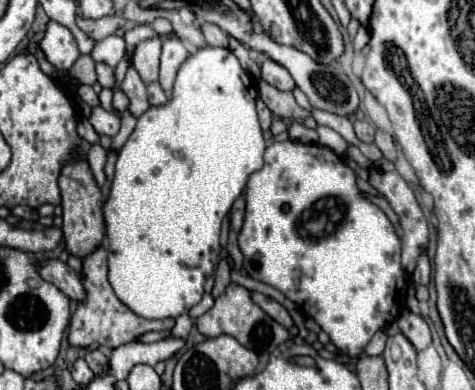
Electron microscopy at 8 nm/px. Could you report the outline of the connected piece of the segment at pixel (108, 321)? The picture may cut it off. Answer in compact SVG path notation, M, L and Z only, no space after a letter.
M98 247L92 255L84 259L84 289L86 289L86 301L78 303L72 319L70 319L70 333L68 341L76 347L88 347L88 345L108 345L108 347L120 347L124 343L136 341L146 331L170 331L174 327L174 319L166 321L150 321L136 313L132 313L112 291L108 283L108 265L106 265L106 249Z

